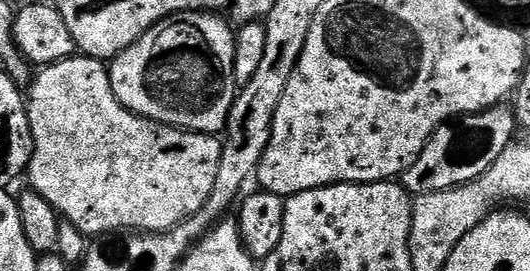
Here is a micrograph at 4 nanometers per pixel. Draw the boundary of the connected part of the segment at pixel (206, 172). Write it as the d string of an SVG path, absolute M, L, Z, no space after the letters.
M72 56L55 62L51 66L42 67L32 77L29 89L25 94L25 101L27 119L31 129L31 163L27 166L26 181L31 181L28 182L30 189L45 196L45 200L49 200L49 204L53 204L53 208L59 213L62 221L72 222L84 236L111 236L116 232L162 234L173 229L174 226L180 226L187 218L193 218L209 200L209 196L213 192L213 184L217 184L217 172L221 168L221 152L223 151L222 141L213 134L199 134L195 130L181 130L178 126L166 126L163 122L143 118L139 114L134 114L132 110L125 109L113 92L108 67L100 59Z

